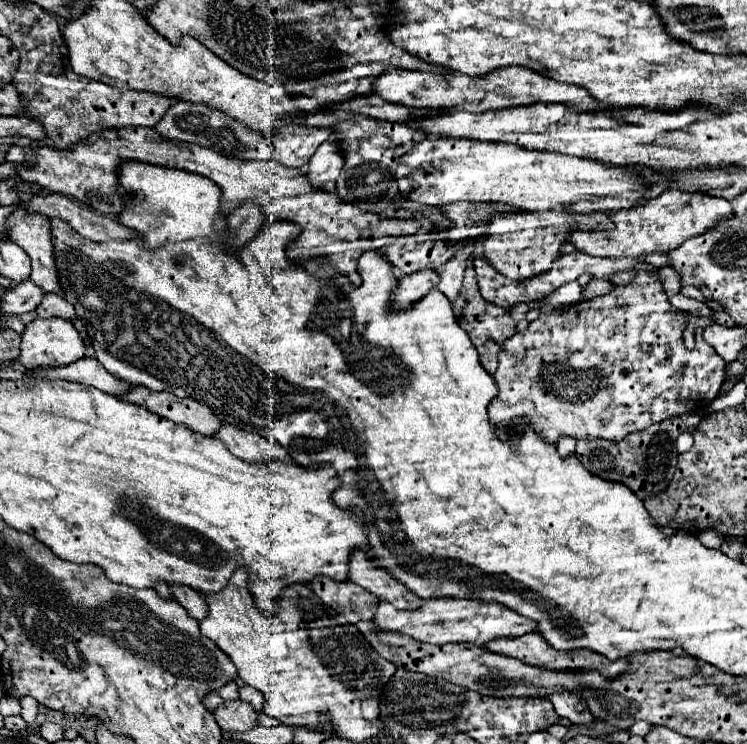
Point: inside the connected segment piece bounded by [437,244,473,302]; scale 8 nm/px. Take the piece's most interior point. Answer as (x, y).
(451, 272)

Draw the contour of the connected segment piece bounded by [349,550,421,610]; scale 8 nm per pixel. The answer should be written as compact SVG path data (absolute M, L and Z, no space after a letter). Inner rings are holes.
M353 550L353 554L349 556L349 580L359 584L361 588L369 590L373 596L377 596L379 600L385 600L385 602L391 602L395 608L401 608L401 610L413 610L413 608L419 608L421 606L421 598L415 596L411 590L407 590L403 584L399 584L397 580L393 580L383 568L377 568L371 560L371 556L365 552L365 550Z

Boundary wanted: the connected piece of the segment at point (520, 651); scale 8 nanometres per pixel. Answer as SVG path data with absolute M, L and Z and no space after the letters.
M537 632L533 634L523 634L521 638L497 638L497 642L491 642L489 646L485 646L497 654L505 654L505 656L511 656L511 658L517 658L525 664L531 664L531 666L539 666L539 668L547 668L547 670L579 670L579 668L595 668L599 670L605 678L615 678L619 676L625 668L627 668L627 662L623 660L617 660L617 662L609 662L609 658L597 654L597 652L591 652L591 650L569 650L569 652L559 652L559 650L553 650Z

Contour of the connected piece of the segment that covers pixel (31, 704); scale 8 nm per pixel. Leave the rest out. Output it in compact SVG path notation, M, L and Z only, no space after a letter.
M23 698L21 700L21 718L27 724L33 724L37 718L37 708L39 708L39 702L35 698Z

